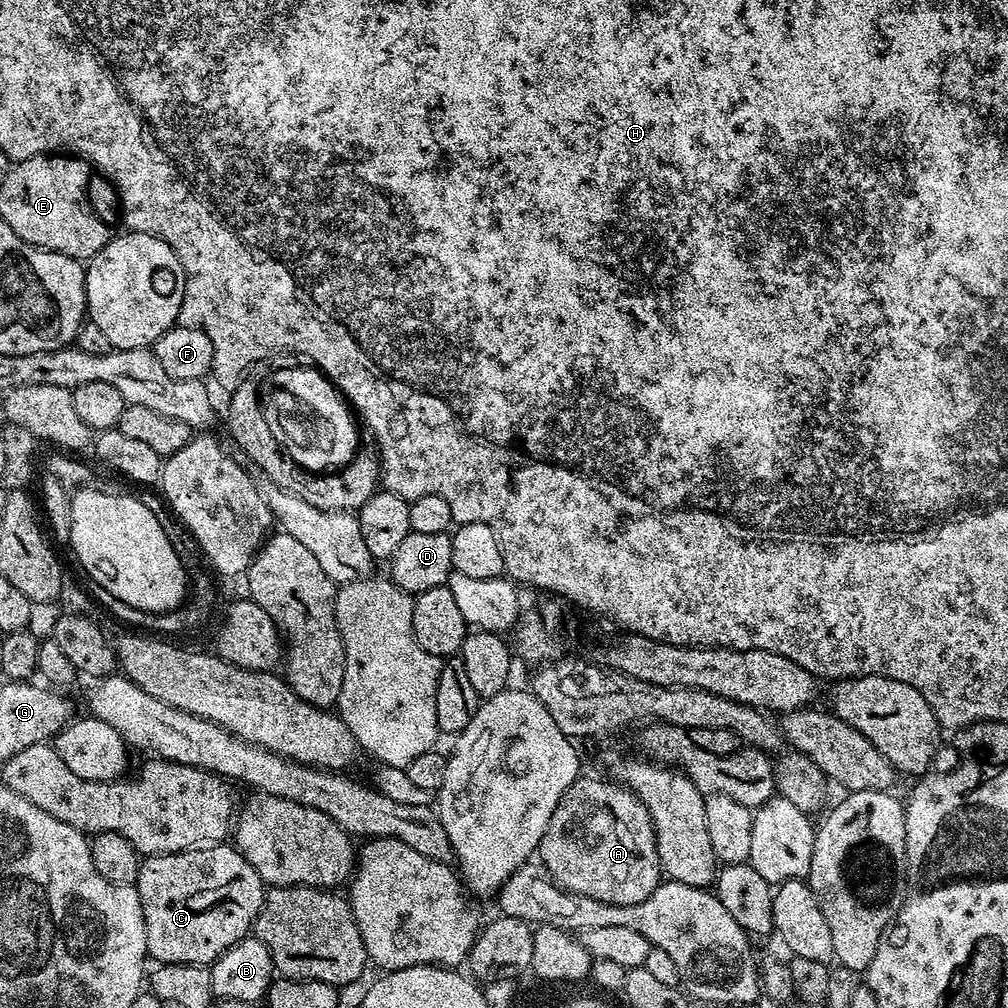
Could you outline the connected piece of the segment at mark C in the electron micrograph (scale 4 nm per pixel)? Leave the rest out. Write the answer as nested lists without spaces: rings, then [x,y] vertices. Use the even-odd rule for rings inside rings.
[[[228,842],[141,859],[134,887],[142,902],[149,957],[160,964],[205,966],[253,931],[266,891],[254,866]]]

